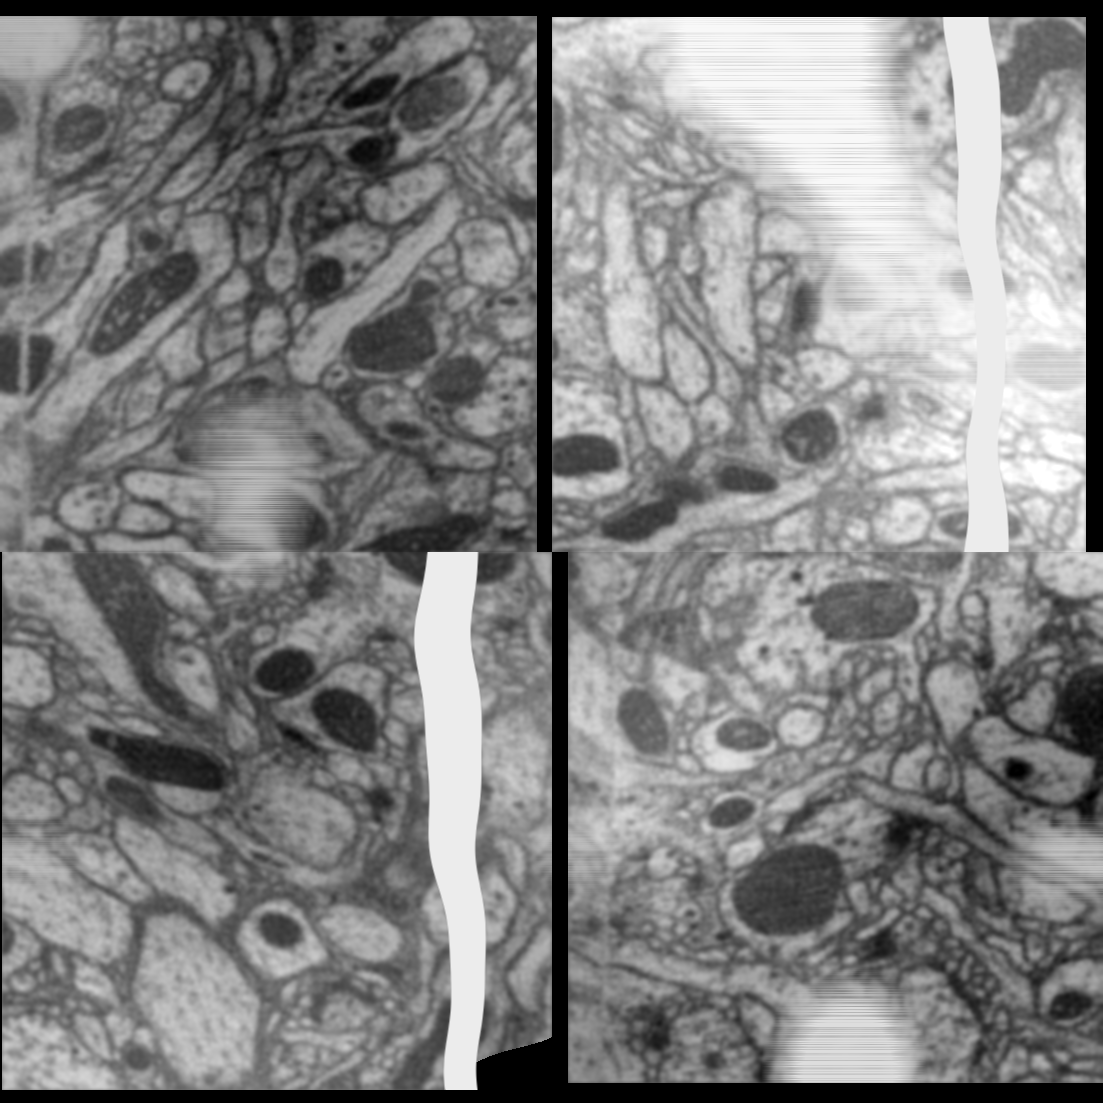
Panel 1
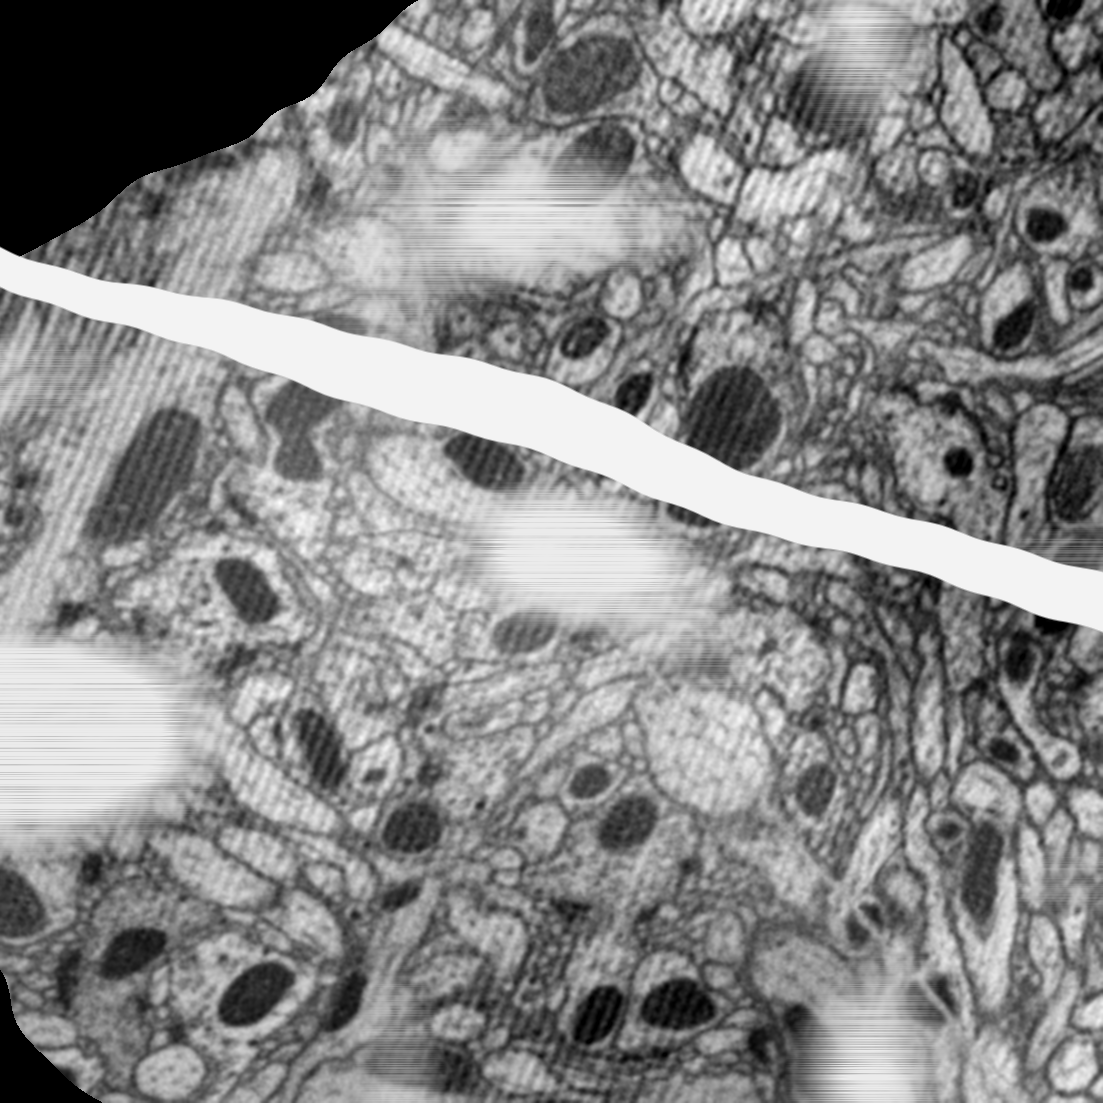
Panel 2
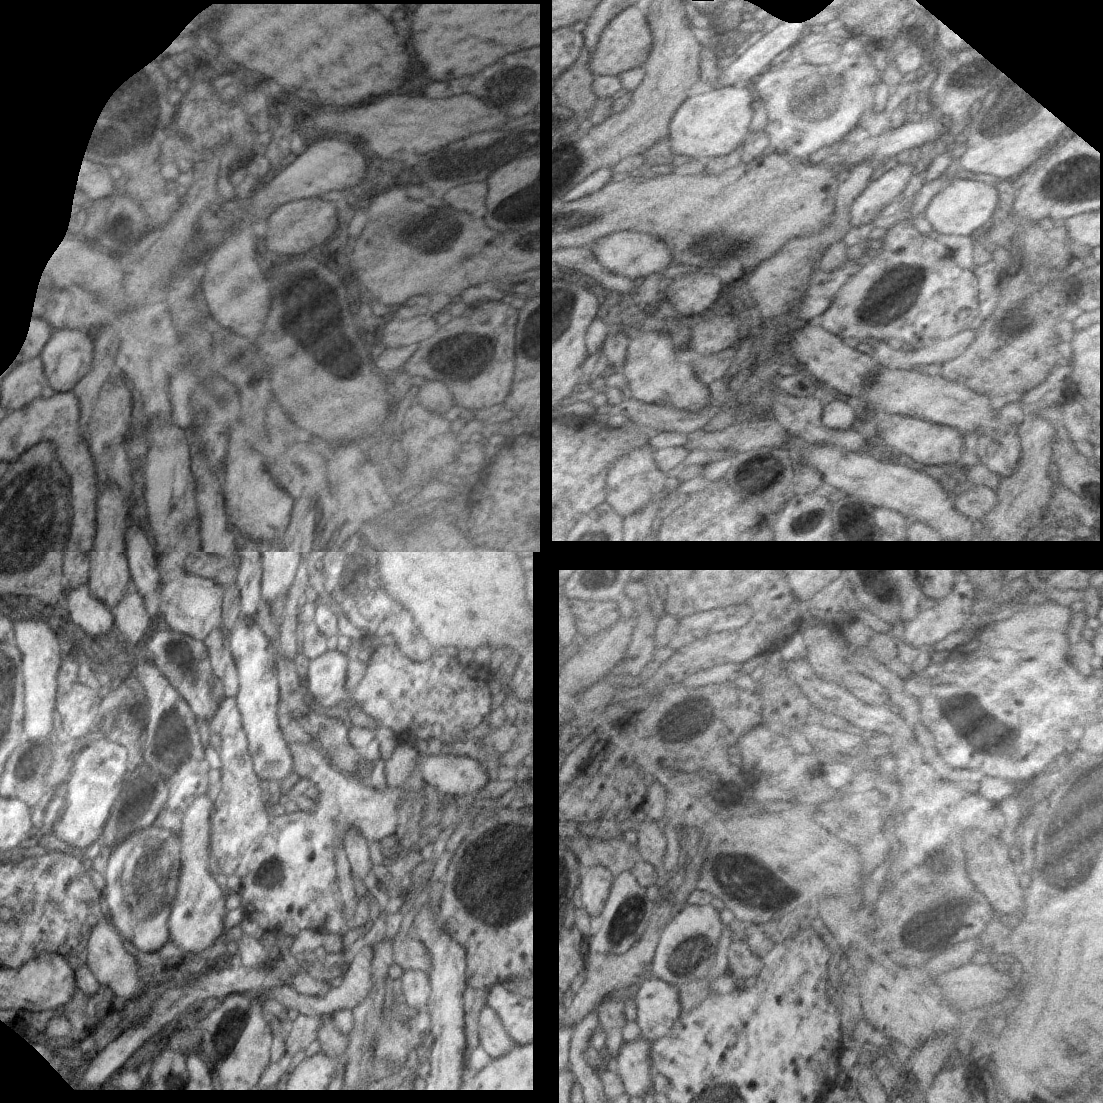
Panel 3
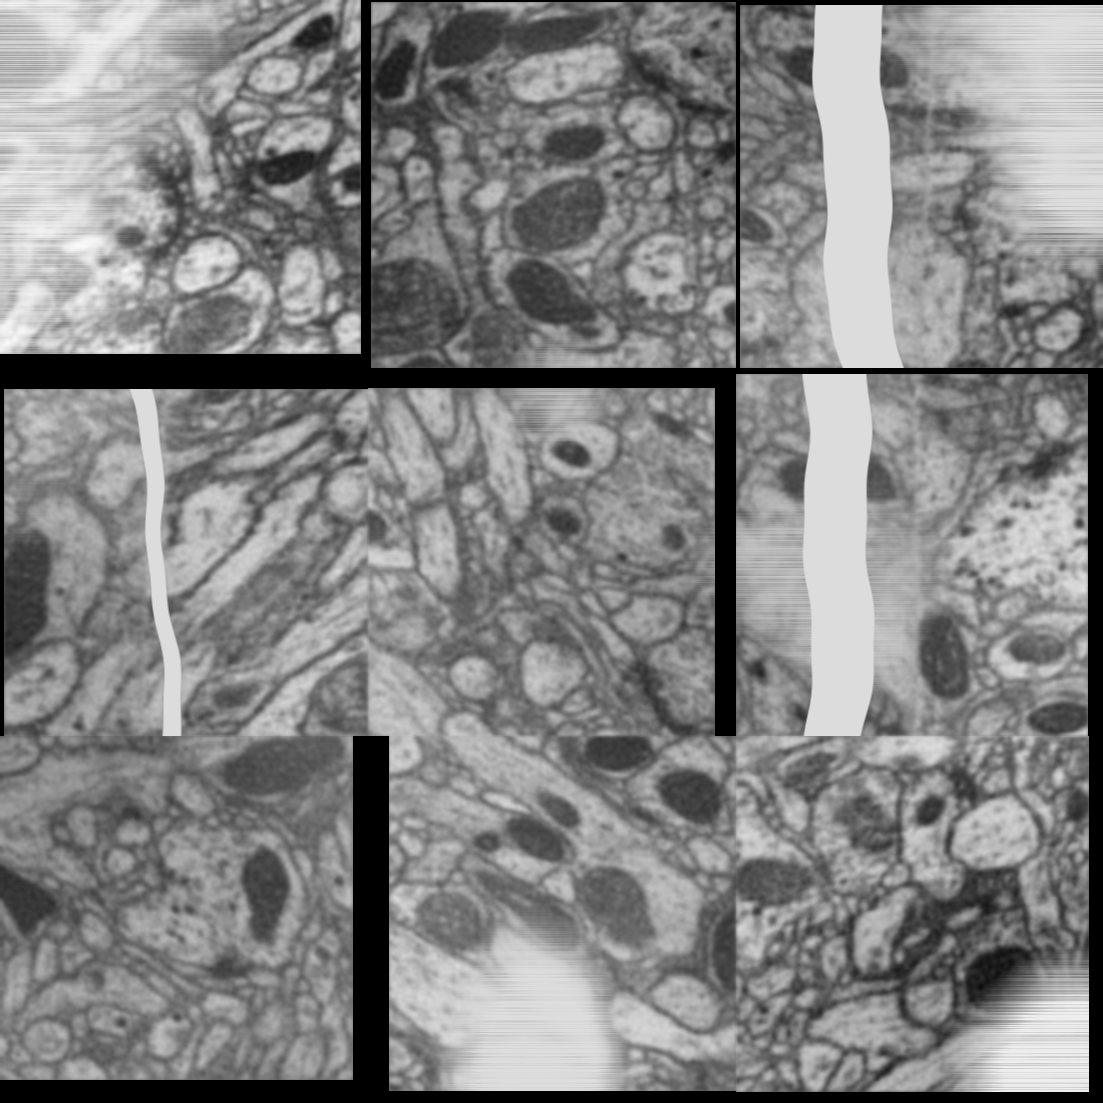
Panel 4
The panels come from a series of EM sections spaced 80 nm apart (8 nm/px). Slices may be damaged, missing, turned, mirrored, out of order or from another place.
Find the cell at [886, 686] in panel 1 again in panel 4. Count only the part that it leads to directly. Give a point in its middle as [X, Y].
[776, 979]

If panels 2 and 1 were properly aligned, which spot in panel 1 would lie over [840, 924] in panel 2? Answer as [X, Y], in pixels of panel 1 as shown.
[7, 242]

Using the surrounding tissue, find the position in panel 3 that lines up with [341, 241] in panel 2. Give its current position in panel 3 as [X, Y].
[939, 1022]

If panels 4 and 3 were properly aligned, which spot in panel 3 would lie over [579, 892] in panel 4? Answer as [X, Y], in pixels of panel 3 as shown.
[455, 207]

